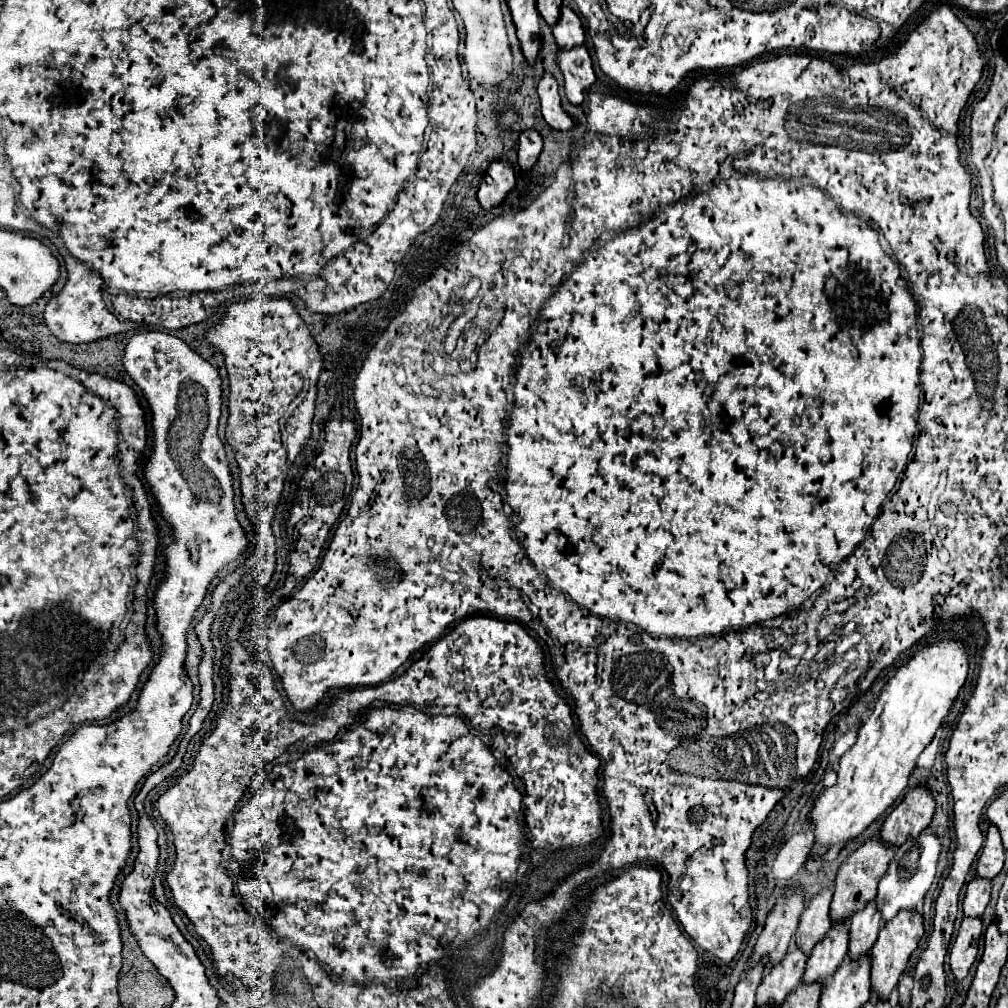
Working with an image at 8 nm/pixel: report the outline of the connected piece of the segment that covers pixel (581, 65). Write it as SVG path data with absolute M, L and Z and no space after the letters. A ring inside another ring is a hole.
M576 46L570 50L556 50L556 66L564 76L564 92L572 104L582 104L588 88L596 82L592 60L584 46Z

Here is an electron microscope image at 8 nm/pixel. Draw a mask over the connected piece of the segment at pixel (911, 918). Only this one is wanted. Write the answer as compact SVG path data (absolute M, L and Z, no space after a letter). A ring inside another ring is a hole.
M900 910L892 920L884 924L884 928L878 934L878 940L874 942L870 950L872 960L872 988L878 992L880 998L888 998L894 986L898 984L900 974L904 972L910 954L916 950L920 938L924 934L924 918L918 910Z

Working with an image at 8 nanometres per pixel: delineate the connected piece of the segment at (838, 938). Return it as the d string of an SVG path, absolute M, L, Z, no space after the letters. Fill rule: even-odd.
M838 920L830 926L826 936L810 952L806 972L802 978L804 982L826 982L826 978L830 978L832 972L836 972L836 968L844 962L844 956L848 954L848 932L848 920Z

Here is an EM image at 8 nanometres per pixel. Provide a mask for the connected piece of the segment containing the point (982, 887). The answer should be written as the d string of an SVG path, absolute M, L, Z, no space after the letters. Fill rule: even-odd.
M974 878L974 880L968 884L968 888L966 888L966 898L964 898L964 902L962 902L964 916L980 918L980 916L984 914L984 908L988 906L990 890L992 890L992 882L990 882L990 880Z

